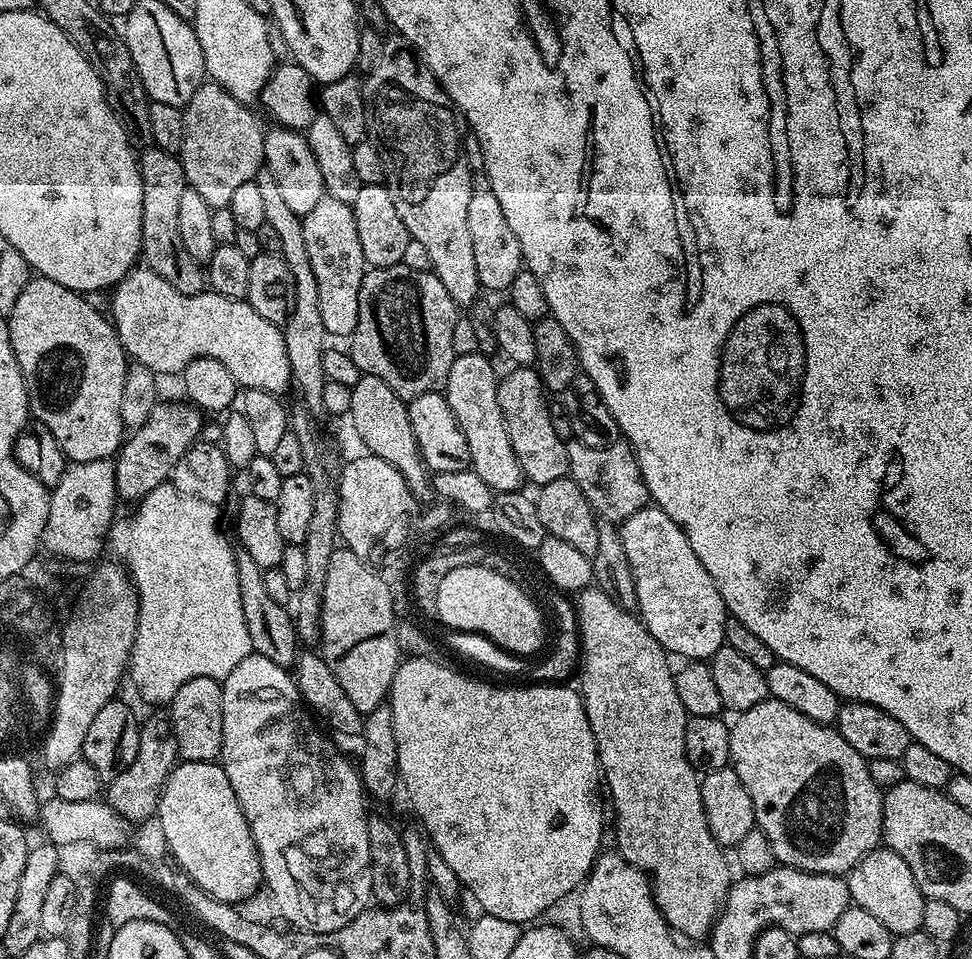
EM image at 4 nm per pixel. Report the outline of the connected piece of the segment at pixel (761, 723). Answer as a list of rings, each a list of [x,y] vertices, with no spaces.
[[[774,699],[758,702],[758,706],[750,706],[750,710],[739,713],[736,721],[730,724],[730,766],[742,778],[742,786],[746,786],[746,794],[750,794],[750,802],[754,802],[754,814],[756,815],[756,827],[762,829],[766,838],[770,838],[770,846],[774,846],[774,854],[777,861],[785,868],[797,868],[799,872],[817,872],[827,876],[839,876],[852,871],[852,867],[860,861],[867,852],[874,851],[881,843],[884,835],[884,798],[882,789],[876,785],[874,778],[870,778],[868,761],[835,727],[827,724],[819,724],[806,714],[798,714],[794,706],[786,706],[786,702],[778,702]]]

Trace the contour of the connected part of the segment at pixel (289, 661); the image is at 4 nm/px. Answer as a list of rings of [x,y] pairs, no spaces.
[[[242,550],[237,551],[236,565],[238,566],[238,595],[242,597],[242,618],[246,618],[246,630],[250,633],[253,653],[262,658],[270,658],[270,662],[274,662],[278,666],[291,669],[295,665],[298,655],[296,621],[293,613],[285,605],[274,602],[274,598],[270,598],[269,592],[266,591],[264,569],[258,566],[258,562],[254,562],[254,558],[250,558],[250,554],[246,554]]]

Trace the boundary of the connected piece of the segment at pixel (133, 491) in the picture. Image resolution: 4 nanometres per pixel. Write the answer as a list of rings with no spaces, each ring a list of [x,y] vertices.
[[[158,402],[143,426],[121,445],[114,460],[116,493],[121,501],[138,502],[155,486],[165,483],[179,460],[197,443],[204,425],[203,413],[191,403],[183,403]]]

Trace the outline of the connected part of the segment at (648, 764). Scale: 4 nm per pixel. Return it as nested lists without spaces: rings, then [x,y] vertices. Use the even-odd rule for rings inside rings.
[[[583,588],[574,603],[582,653],[578,691],[594,734],[602,784],[611,811],[616,811],[615,847],[623,860],[641,868],[651,880],[654,902],[673,933],[689,936],[692,942],[703,941],[700,939],[711,933],[724,911],[734,875],[729,857],[724,857],[725,849],[710,834],[710,826],[706,826],[701,777],[686,758],[686,726],[690,717],[682,706],[682,698],[678,698],[674,668],[668,665],[669,653],[649,634],[639,615],[618,606],[601,588]]]

